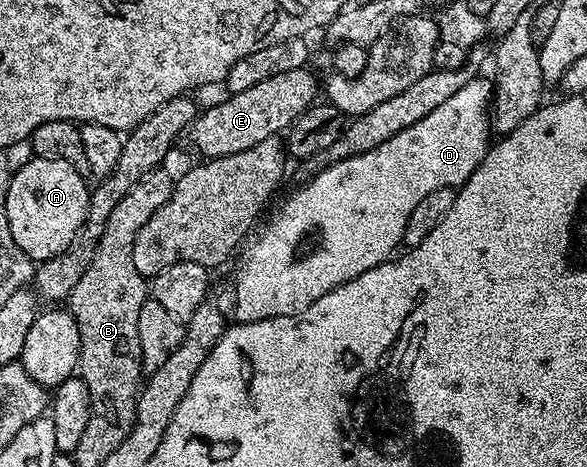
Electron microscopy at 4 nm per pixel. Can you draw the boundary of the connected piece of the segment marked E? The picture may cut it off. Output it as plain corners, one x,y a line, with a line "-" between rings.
305,67
262,79
262,83
254,83
246,91
225,96
225,101
210,106
205,113
203,110
190,126
192,145
201,153
199,156
211,159
234,155
254,147
254,143
262,143
262,139
283,134
302,111
317,104
316,77
310,70

